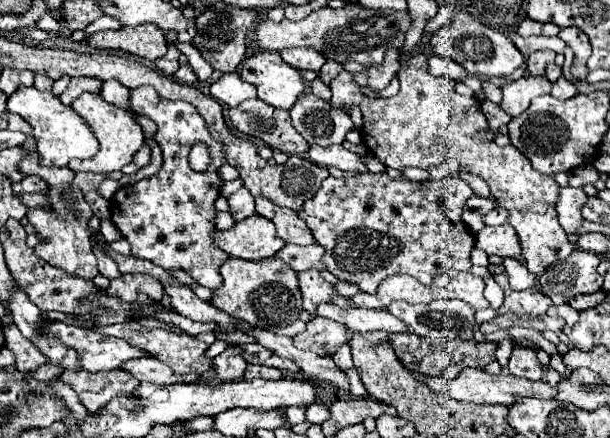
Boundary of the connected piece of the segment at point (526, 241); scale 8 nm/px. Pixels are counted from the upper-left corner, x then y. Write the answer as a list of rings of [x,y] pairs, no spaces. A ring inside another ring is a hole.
[[[413,54],[411,58],[403,60],[397,78],[401,84],[397,96],[373,100],[361,94],[349,72],[339,72],[339,76],[329,84],[333,92],[331,104],[337,108],[347,106],[347,110],[351,110],[355,104],[361,108],[363,140],[367,148],[391,168],[401,170],[413,166],[427,169],[440,165],[447,156],[453,156],[471,174],[481,176],[497,204],[509,212],[509,224],[515,228],[521,240],[521,256],[525,258],[529,272],[539,274],[549,264],[567,258],[573,252],[573,246],[569,244],[567,234],[557,220],[555,200],[561,186],[553,180],[553,176],[539,174],[531,162],[511,144],[499,148],[495,142],[475,142],[471,134],[487,128],[487,120],[481,114],[479,102],[471,96],[457,94],[453,80],[431,76],[427,72],[427,56]]]

